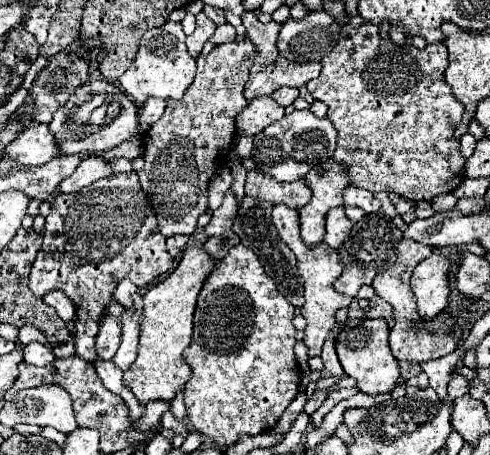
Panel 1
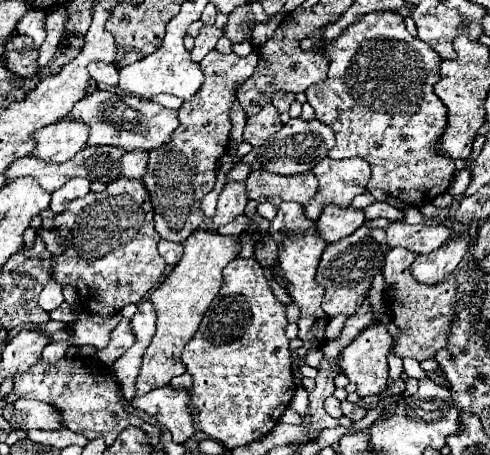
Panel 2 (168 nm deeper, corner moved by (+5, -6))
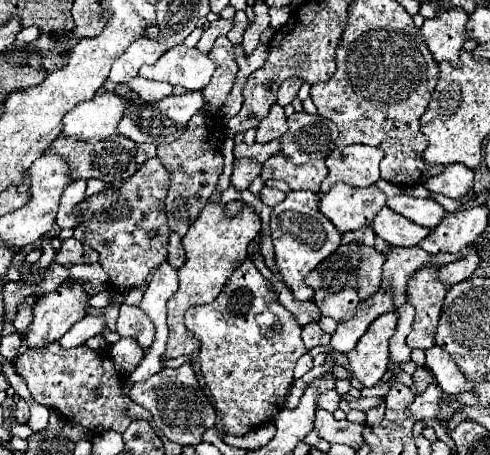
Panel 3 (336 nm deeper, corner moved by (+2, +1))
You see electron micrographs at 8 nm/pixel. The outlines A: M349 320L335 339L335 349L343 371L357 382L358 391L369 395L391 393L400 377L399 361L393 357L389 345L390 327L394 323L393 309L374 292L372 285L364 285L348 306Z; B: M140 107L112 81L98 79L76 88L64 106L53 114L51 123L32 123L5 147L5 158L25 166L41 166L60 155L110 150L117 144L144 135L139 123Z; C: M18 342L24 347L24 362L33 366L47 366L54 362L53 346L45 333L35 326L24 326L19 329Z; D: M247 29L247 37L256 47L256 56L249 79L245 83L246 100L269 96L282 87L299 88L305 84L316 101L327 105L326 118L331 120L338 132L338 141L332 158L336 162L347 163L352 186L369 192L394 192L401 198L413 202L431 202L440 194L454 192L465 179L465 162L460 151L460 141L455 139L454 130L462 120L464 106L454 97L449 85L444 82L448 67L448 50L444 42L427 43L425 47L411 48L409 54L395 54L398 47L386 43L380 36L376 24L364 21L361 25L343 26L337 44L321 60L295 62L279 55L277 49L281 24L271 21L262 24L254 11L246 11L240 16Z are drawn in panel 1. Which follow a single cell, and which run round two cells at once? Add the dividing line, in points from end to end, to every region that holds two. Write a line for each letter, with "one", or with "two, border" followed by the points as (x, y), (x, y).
A: two, border (349, 319), (381, 318), (390, 326)
B: two, border (49, 125), (48, 128), (55, 136), (61, 154)
C: two, border (51, 346), (39, 341), (31, 341), (24, 347)
D: two, border (321, 60), (318, 76), (311, 79), (306, 85)

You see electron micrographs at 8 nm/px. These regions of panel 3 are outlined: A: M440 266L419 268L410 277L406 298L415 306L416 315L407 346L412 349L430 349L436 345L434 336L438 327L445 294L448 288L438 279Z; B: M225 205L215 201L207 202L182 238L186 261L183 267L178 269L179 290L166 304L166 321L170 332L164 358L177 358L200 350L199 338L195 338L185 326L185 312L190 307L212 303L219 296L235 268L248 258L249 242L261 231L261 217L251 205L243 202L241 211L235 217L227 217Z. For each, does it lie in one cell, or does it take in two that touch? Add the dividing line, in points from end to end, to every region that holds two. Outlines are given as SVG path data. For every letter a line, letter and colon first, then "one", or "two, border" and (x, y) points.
A: one
B: one

